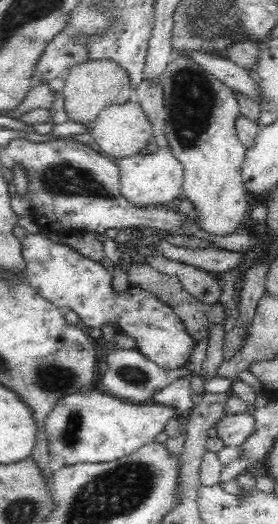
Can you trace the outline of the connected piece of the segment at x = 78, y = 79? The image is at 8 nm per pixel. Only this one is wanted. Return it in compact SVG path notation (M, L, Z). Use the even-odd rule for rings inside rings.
M103 59L92 60L77 65L64 77L64 109L68 120L81 123L86 129L94 127L97 115L107 106L122 105L133 99L129 74L122 70L117 62Z

